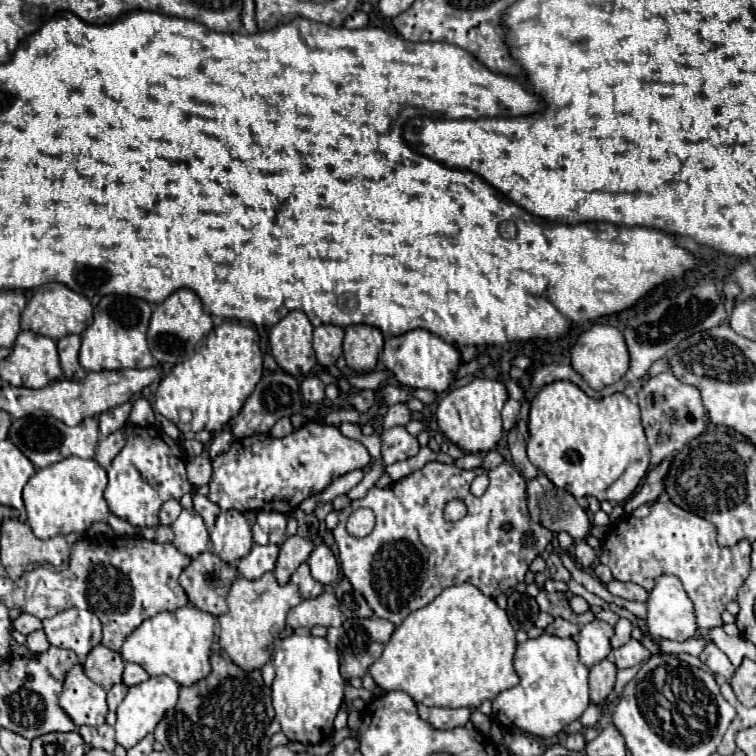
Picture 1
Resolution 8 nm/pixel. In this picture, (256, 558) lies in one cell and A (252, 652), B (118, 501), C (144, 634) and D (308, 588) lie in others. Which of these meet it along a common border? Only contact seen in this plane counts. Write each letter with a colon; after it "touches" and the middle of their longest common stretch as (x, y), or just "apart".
A: touches (254, 579)
B: apart
C: apart
D: apart

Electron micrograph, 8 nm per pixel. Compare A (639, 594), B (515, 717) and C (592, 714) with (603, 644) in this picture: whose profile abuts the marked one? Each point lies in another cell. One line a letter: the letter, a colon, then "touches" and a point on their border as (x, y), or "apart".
A: apart
B: touches (578, 656)
C: apart

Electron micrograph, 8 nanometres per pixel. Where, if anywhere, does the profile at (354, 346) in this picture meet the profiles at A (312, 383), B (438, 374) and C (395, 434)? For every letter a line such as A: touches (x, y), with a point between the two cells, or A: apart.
A: apart
B: touches (382, 347)
C: apart

